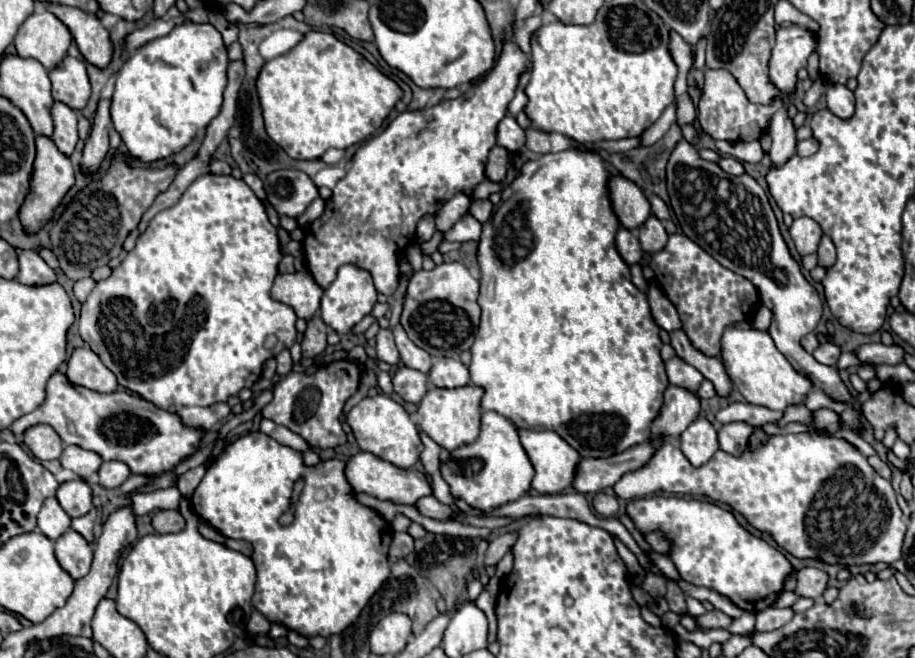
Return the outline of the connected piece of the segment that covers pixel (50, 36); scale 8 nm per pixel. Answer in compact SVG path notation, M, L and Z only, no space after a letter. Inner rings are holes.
M48 10L34 12L14 38L18 56L34 58L46 70L54 70L64 60L70 42L70 30Z

